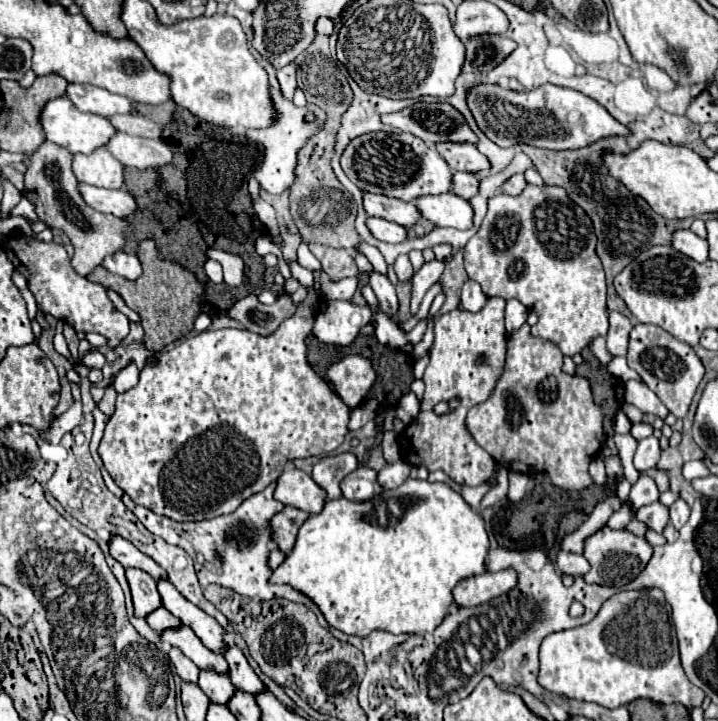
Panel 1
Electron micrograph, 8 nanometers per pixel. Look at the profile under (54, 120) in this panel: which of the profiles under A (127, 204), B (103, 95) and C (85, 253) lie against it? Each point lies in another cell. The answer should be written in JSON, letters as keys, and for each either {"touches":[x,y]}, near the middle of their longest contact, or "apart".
{"A":"apart","B":{"touches":[83,110]},"C":{"touches":[60,146]}}

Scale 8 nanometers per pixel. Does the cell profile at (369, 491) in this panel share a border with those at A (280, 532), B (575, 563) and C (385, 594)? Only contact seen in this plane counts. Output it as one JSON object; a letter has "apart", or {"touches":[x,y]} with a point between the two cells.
{"A":"apart","B":"apart","C":{"touches":[363,500]}}

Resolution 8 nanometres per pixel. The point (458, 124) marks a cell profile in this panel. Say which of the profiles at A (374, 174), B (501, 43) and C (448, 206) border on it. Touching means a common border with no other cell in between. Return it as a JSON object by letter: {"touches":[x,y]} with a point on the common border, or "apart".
{"A":{"touches":[417,137]},"B":"apart","C":"apart"}

